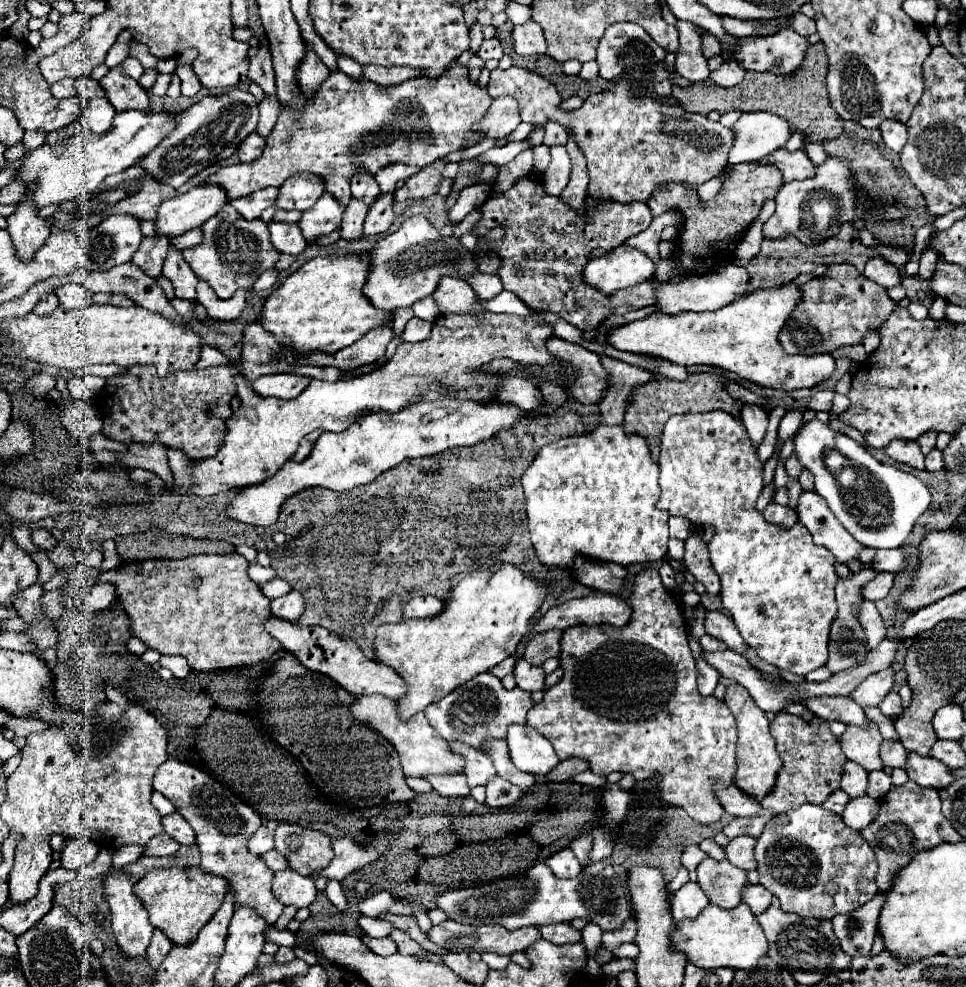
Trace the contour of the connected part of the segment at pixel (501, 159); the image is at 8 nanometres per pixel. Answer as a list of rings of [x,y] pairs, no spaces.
[[[526,140],[510,142],[502,147],[492,147],[489,151],[479,155],[477,159],[501,167],[510,163],[520,152],[529,147],[530,145]]]

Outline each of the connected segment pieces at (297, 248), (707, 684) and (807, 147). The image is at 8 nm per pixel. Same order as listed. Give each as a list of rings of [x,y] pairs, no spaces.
[[[270,220],[268,230],[270,230],[270,236],[272,236],[272,244],[282,254],[294,254],[294,256],[298,256],[300,252],[304,252],[306,244],[308,244],[306,238],[300,234],[298,224]]]
[[[692,636],[688,640],[690,640],[690,650],[694,652],[694,660],[696,660],[696,668],[698,668],[698,692],[702,696],[710,696],[718,684],[720,674],[712,666],[708,666],[708,662],[704,662],[704,654],[702,654],[698,640]]]
[[[806,142],[804,144],[804,152],[810,156],[810,160],[814,164],[822,164],[826,160],[826,152],[824,152],[822,144],[818,144],[818,142]]]

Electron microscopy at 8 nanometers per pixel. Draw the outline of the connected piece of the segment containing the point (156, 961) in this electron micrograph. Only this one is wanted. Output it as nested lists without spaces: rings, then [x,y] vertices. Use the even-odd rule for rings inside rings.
[[[154,930],[150,946],[148,946],[148,960],[150,960],[150,964],[152,964],[154,970],[166,958],[166,954],[168,954],[170,948],[172,948],[172,942],[168,942],[168,936],[162,930]]]

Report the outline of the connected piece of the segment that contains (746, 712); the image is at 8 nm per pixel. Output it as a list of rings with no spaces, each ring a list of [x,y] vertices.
[[[730,684],[726,686],[726,696],[724,696],[726,706],[730,708],[730,712],[734,714],[736,722],[738,722],[738,742],[736,742],[736,786],[740,790],[744,790],[746,794],[756,796],[758,800],[762,800],[768,790],[772,790],[776,774],[782,766],[782,760],[776,752],[776,744],[774,738],[768,732],[768,718],[764,716],[764,712],[756,706],[756,702],[752,700],[752,696],[748,694],[748,690],[740,684]]]

